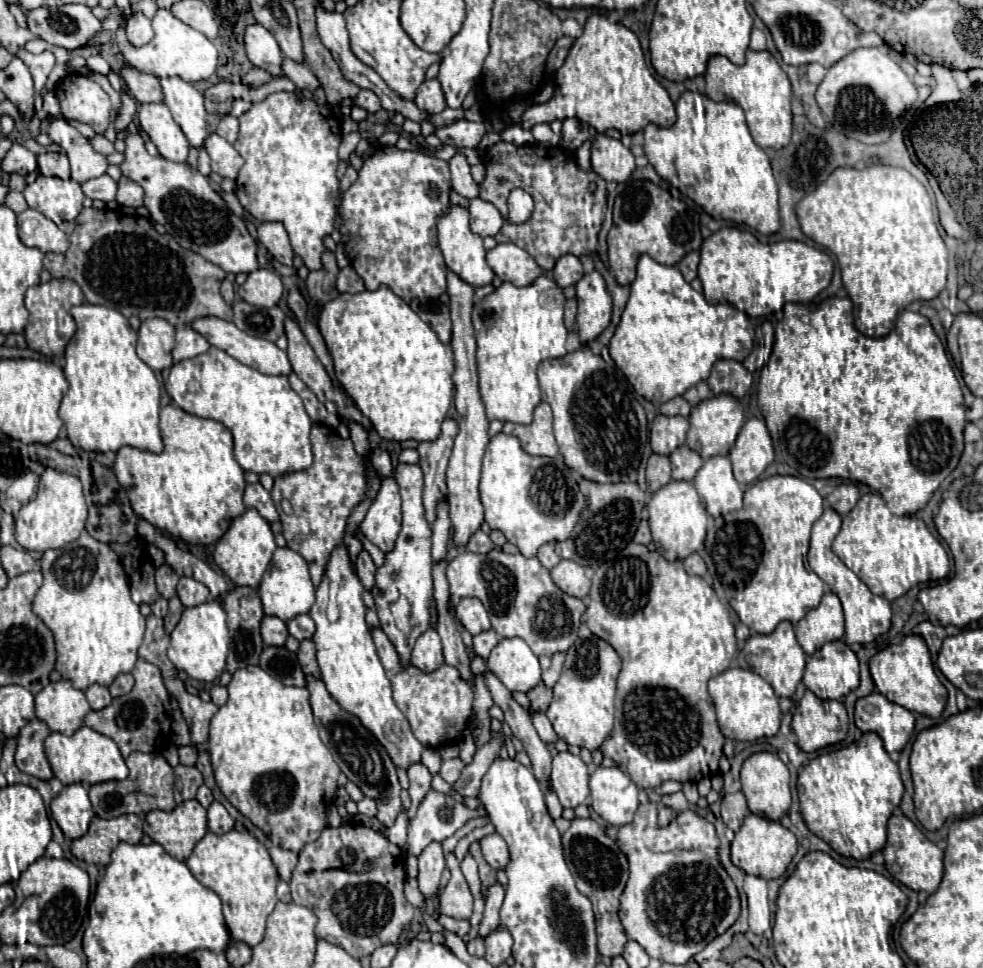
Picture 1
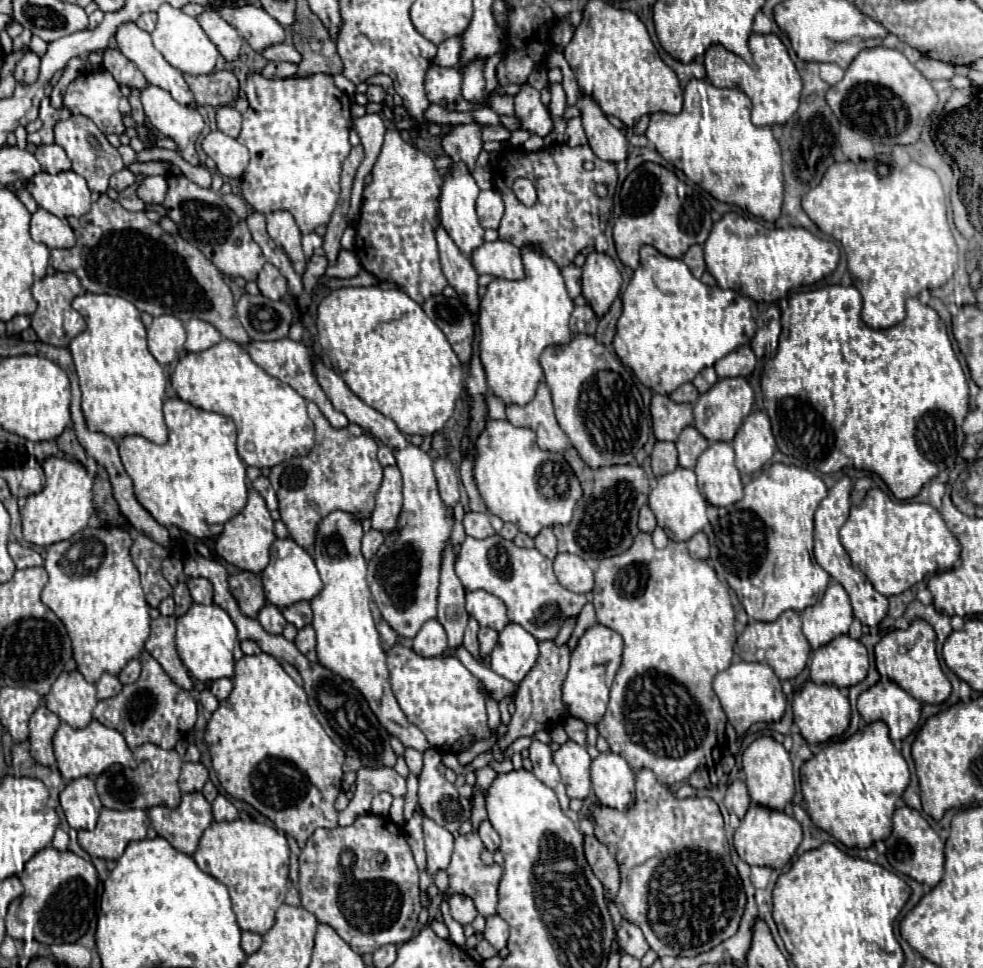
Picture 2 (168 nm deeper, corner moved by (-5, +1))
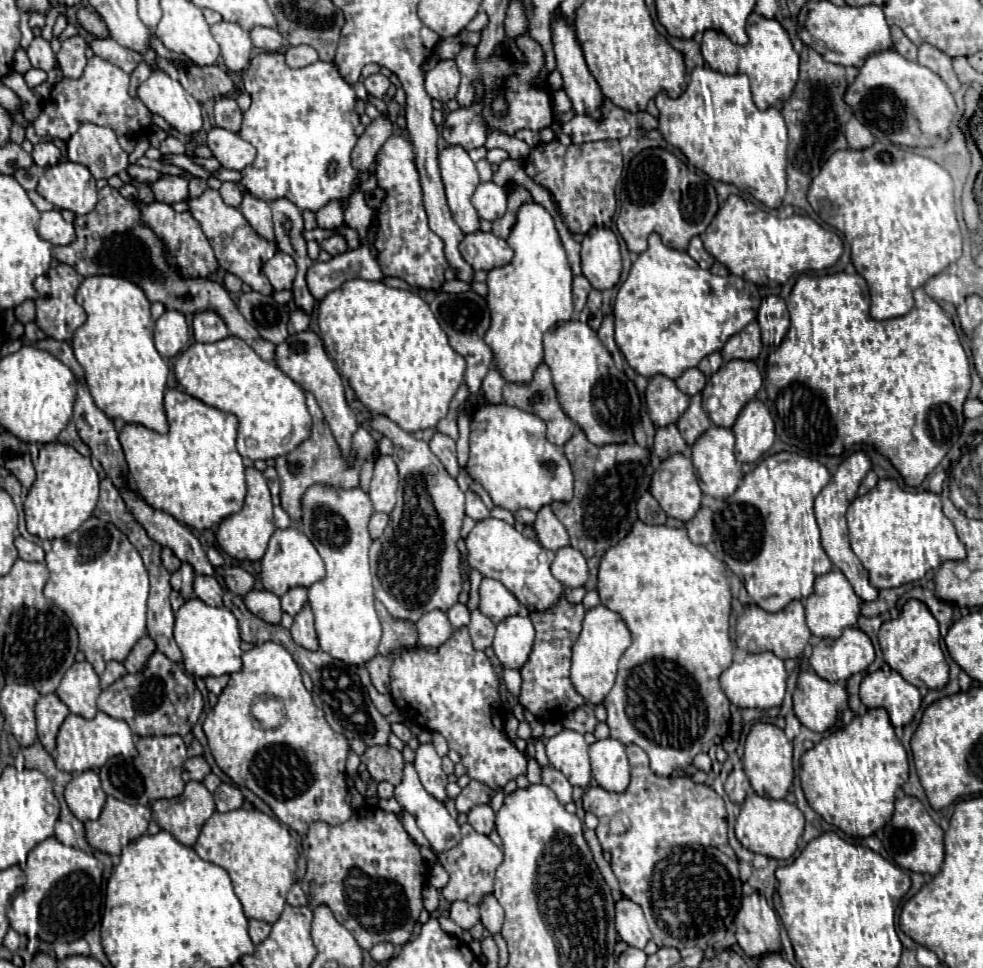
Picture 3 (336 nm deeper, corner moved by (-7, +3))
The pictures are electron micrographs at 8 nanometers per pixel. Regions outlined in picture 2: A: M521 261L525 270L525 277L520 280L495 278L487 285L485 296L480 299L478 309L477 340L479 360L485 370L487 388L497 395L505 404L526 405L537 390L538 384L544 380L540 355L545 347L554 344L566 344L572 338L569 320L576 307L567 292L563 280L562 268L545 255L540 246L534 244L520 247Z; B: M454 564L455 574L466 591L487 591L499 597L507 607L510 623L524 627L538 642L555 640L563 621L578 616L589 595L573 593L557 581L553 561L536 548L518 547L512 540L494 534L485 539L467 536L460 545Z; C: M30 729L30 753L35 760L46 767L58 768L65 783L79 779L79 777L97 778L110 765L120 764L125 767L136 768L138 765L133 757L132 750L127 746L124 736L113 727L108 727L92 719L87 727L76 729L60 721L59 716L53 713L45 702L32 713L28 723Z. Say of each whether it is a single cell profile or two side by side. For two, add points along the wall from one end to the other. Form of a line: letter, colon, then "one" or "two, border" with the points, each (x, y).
A: one
B: one
C: two, border (61, 722), (51, 739), (56, 765)

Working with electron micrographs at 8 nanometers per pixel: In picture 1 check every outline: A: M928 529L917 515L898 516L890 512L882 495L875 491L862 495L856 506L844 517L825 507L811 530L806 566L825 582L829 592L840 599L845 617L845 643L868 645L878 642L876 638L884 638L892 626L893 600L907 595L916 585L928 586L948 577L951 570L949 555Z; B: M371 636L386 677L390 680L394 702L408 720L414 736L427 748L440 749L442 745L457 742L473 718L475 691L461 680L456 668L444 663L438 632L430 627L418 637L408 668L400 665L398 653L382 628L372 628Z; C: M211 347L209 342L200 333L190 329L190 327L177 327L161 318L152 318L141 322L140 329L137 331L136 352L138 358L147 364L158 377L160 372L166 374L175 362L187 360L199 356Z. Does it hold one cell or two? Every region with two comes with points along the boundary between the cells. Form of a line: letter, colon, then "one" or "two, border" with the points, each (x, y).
A: two, border (841, 517), (840, 527), (831, 542), (831, 551), (873, 593), (885, 597), (890, 602)
B: two, border (445, 663), (428, 672), (422, 671), (413, 665), (411, 666)
C: two, border (176, 328), (174, 330), (174, 344), (171, 349), (171, 358), (174, 362)

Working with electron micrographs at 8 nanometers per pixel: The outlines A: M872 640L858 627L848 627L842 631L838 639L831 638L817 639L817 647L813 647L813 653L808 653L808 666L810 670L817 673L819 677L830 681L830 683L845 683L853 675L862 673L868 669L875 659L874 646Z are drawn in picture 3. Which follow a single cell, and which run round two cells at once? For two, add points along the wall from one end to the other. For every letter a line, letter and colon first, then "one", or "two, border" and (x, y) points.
A: one

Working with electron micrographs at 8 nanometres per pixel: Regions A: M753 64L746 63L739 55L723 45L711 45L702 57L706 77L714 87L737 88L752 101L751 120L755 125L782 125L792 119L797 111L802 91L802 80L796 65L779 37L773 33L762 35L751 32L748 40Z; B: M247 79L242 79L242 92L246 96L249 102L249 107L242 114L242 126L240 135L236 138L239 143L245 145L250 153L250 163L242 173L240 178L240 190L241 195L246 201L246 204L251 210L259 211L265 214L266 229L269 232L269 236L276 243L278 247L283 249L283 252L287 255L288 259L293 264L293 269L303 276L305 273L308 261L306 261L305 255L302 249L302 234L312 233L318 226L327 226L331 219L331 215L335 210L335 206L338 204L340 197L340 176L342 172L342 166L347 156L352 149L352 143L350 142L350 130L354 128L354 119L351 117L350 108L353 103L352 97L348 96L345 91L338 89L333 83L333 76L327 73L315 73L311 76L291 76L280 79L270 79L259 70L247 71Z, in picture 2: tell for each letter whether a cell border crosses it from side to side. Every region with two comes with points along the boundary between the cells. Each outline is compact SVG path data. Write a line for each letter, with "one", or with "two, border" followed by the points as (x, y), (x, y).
A: one
B: two, border (265, 215), (273, 210), (286, 210), (293, 217), (301, 234)

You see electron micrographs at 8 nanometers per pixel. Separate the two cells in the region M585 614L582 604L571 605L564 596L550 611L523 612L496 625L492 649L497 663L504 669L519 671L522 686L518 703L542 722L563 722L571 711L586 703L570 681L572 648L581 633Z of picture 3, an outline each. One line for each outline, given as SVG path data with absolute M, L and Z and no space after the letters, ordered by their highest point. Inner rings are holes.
M564 596L550 611L527 614L535 629L536 639L527 663L519 670L522 686L518 703L542 722L550 720L563 722L571 711L586 703L570 681L572 648L581 633L586 609L582 604L569 604Z
M527 613L500 621L492 643L498 665L504 669L521 670L532 653L535 639L536 632Z

